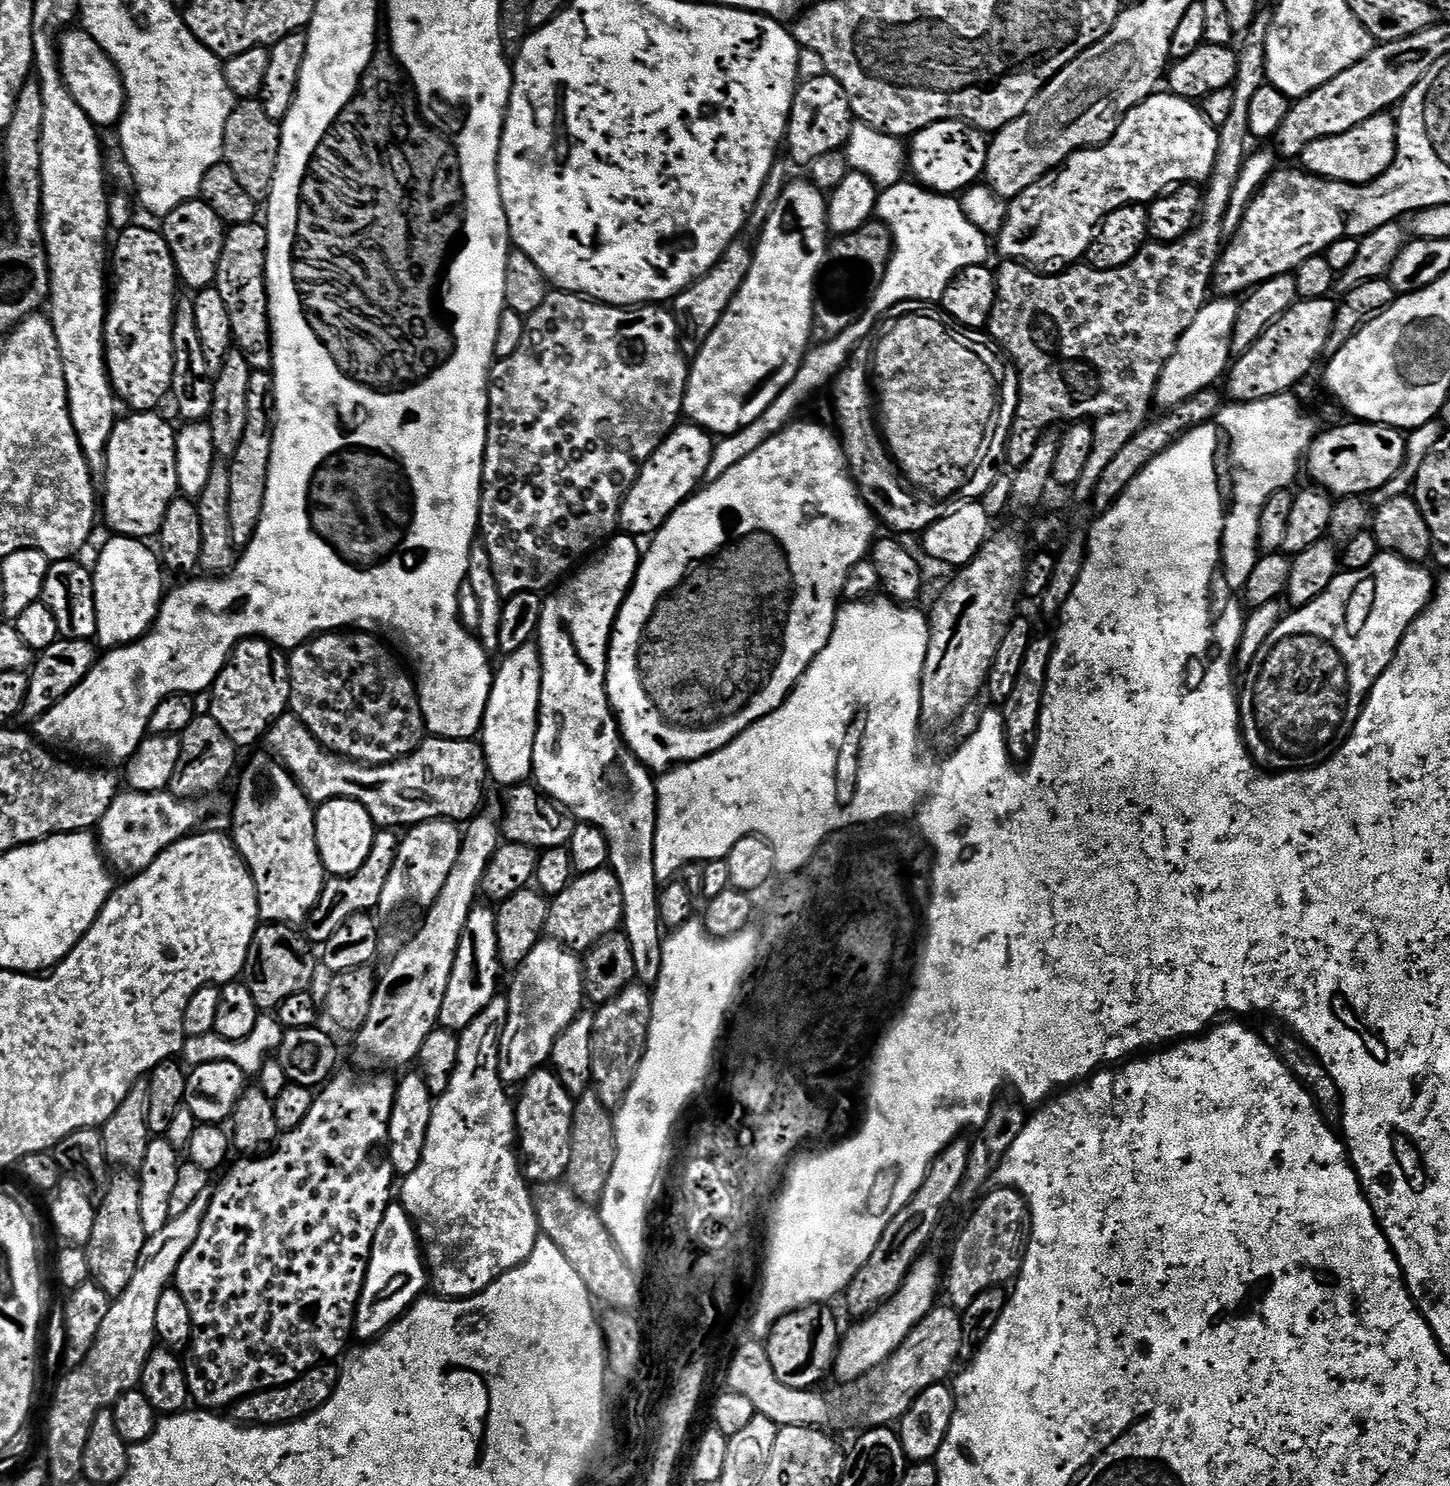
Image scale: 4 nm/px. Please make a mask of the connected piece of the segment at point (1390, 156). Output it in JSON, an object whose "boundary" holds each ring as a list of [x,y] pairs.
{"boundary":[[[1377,114],[1366,118],[1354,130],[1346,130],[1346,134],[1338,134],[1330,138],[1322,138],[1318,142],[1310,142],[1306,150],[1299,156],[1303,171],[1314,176],[1322,176],[1325,180],[1341,180],[1347,184],[1371,184],[1385,172],[1396,160],[1396,121],[1391,115]]]}

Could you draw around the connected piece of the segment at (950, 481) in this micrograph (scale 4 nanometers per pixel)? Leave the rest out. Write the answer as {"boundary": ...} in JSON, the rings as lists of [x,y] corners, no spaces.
{"boundary":[[[904,316],[884,337],[879,337],[874,357],[874,384],[880,387],[878,427],[901,477],[917,493],[945,502],[967,486],[980,460],[980,451],[996,412],[996,380],[983,358],[952,336],[949,325],[940,320],[932,316]]]}

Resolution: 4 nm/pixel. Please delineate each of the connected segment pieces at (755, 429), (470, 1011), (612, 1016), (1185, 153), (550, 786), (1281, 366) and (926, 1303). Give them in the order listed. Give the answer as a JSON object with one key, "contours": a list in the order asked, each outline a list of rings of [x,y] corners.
{"contours":[[[[903,180],[896,183],[892,187],[883,189],[876,197],[876,215],[875,219],[881,224],[885,224],[892,232],[892,257],[888,263],[886,274],[882,278],[882,282],[878,286],[878,290],[873,294],[872,299],[868,301],[866,307],[857,315],[856,324],[854,326],[846,326],[846,330],[829,335],[825,344],[817,343],[815,346],[809,347],[804,354],[804,360],[798,366],[798,374],[794,374],[792,381],[782,390],[782,394],[778,394],[778,398],[774,398],[774,402],[770,402],[770,406],[766,406],[766,410],[758,418],[754,418],[754,422],[750,422],[750,426],[746,426],[740,432],[735,432],[729,436],[723,437],[713,447],[712,457],[710,458],[710,466],[704,471],[704,480],[711,482],[717,480],[722,474],[726,474],[726,470],[730,470],[730,466],[738,466],[738,462],[742,462],[742,458],[746,458],[754,450],[758,450],[758,446],[762,446],[762,442],[766,442],[770,438],[774,438],[774,434],[778,434],[782,429],[787,428],[793,423],[796,411],[827,382],[828,379],[839,377],[840,371],[848,365],[848,360],[852,357],[852,351],[858,347],[862,341],[869,339],[873,335],[872,331],[876,328],[876,323],[887,314],[891,308],[896,308],[899,304],[908,304],[911,300],[936,300],[943,301],[946,294],[946,286],[950,286],[950,282],[962,270],[966,270],[970,266],[978,266],[979,264],[987,265],[988,248],[990,252],[989,237],[982,231],[978,230],[978,226],[974,226],[974,222],[970,222],[970,218],[966,218],[964,213],[964,205],[955,195],[944,195],[940,192],[933,192],[929,188],[925,188],[920,184]]],[[[473,907],[470,918],[466,918],[462,938],[458,938],[458,954],[454,958],[454,970],[450,970],[450,986],[446,986],[446,998],[442,998],[439,1027],[448,1028],[457,1034],[463,1032],[466,1026],[470,1026],[470,1022],[474,1022],[474,1018],[478,1018],[478,1014],[482,1014],[486,1006],[490,1006],[490,1002],[498,994],[496,979],[502,975],[498,954],[496,914],[491,907],[489,909],[480,907]]],[[[633,982],[621,990],[613,1000],[599,1005],[595,1013],[592,1088],[609,1110],[615,1110],[624,1101],[624,1095],[630,1090],[644,1057],[644,1047],[648,1041],[648,1022],[652,1019],[652,992],[647,987]]],[[[1167,90],[1157,91],[1155,94],[1145,98],[1138,106],[1134,106],[1127,114],[1119,120],[1120,125],[1114,135],[1107,142],[1100,145],[1099,148],[1083,148],[1074,154],[1070,154],[1068,159],[1060,165],[1055,174],[1049,174],[1039,180],[1034,186],[1030,186],[1022,194],[1011,197],[1008,204],[1008,217],[1004,220],[998,235],[994,240],[994,248],[1004,255],[1003,259],[1008,262],[1023,262],[1037,270],[1060,270],[1065,266],[1075,265],[1083,261],[1088,254],[1088,247],[1092,244],[1092,239],[1096,237],[1097,229],[1100,223],[1107,218],[1114,210],[1118,210],[1127,204],[1149,205],[1158,196],[1164,195],[1165,192],[1181,185],[1195,184],[1207,181],[1214,170],[1214,162],[1218,158],[1218,146],[1220,145],[1220,129],[1217,125],[1212,124],[1204,116],[1204,109],[1199,103],[1187,100],[1181,96],[1173,96]]],[[[627,534],[613,535],[603,545],[596,564],[573,571],[555,591],[548,594],[553,596],[543,597],[538,633],[542,686],[538,730],[534,738],[532,776],[535,787],[549,800],[556,801],[561,808],[567,808],[577,821],[593,824],[598,826],[598,830],[602,830],[608,843],[608,864],[618,878],[622,890],[622,931],[630,942],[630,950],[634,950],[636,980],[641,985],[654,986],[662,970],[664,944],[660,922],[660,893],[654,870],[656,780],[653,773],[641,764],[624,743],[616,717],[612,715],[612,708],[608,705],[608,647],[620,607],[623,606],[640,568],[642,548],[636,544],[639,544],[637,537]]],[[[1332,298],[1301,299],[1286,314],[1279,316],[1264,331],[1262,338],[1229,367],[1226,376],[1228,398],[1235,403],[1248,403],[1292,392],[1295,384],[1315,366],[1316,359],[1325,355],[1324,347],[1334,326],[1336,305],[1337,301]]],[[[921,1255],[913,1262],[901,1288],[890,1299],[867,1316],[857,1319],[856,1325],[841,1335],[840,1347],[836,1350],[834,1376],[840,1380],[856,1380],[875,1368],[875,1372],[883,1369],[891,1355],[902,1346],[903,1340],[936,1307],[936,1295],[942,1292],[942,1264],[928,1255]]]]}

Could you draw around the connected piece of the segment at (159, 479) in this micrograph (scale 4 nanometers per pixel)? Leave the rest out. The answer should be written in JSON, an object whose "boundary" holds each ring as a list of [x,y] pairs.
{"boundary":[[[159,411],[132,412],[128,417],[117,419],[114,430],[110,434],[108,452],[104,456],[102,473],[102,520],[109,524],[117,536],[128,536],[131,539],[147,541],[148,536],[155,537],[159,533],[162,522],[166,518],[166,510],[172,500],[177,499],[178,466],[176,465],[177,429],[171,428],[160,417]]]}

